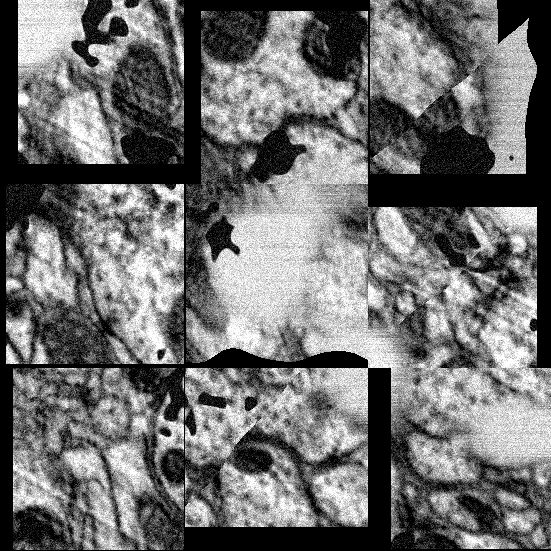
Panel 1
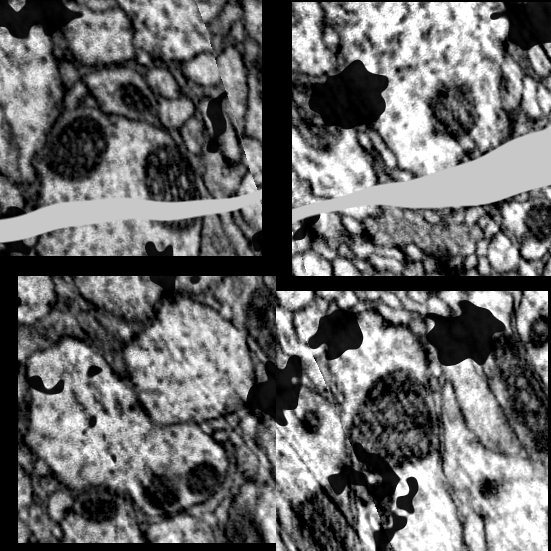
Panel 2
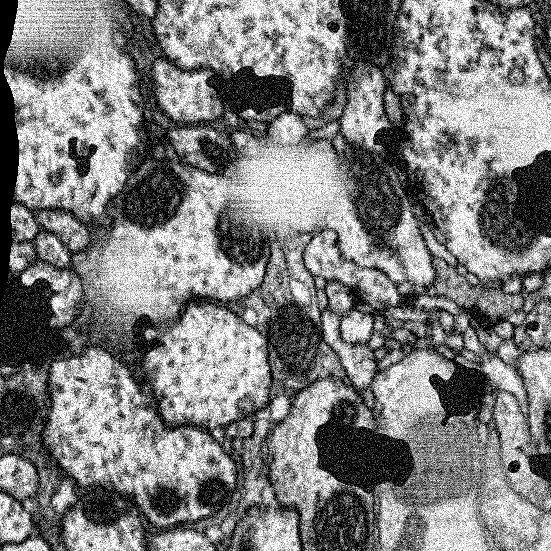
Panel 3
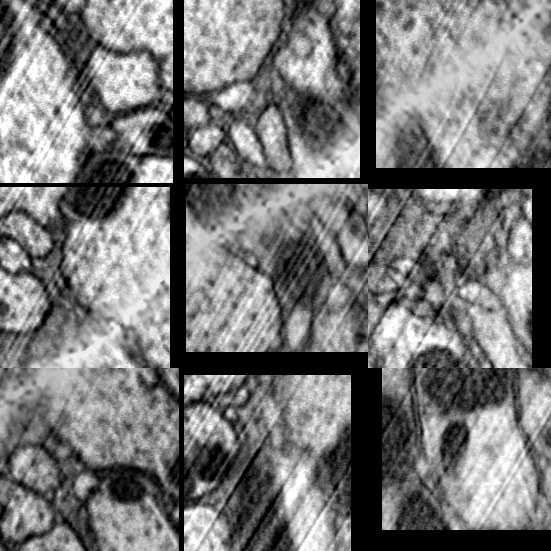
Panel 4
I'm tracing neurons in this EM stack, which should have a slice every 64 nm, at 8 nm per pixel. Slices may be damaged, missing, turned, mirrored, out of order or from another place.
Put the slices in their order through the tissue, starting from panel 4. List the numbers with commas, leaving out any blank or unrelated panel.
4, 2, 3, 1

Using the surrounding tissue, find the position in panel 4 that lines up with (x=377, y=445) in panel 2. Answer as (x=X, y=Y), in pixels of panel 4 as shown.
(x=451, y=392)

